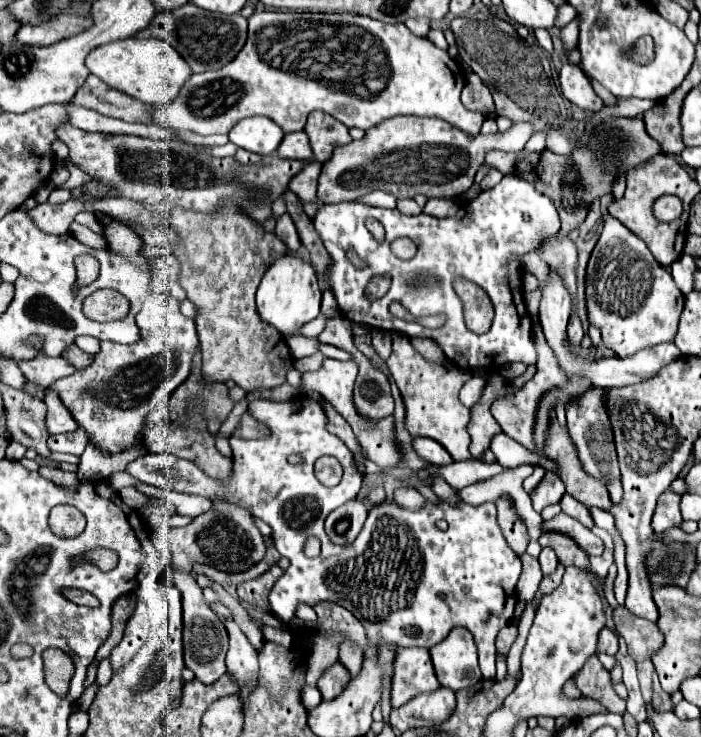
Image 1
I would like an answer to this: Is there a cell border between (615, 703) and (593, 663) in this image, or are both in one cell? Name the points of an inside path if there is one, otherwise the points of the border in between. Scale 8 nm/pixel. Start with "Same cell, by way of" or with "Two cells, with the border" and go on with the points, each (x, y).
Same cell, by way of (592, 688)

